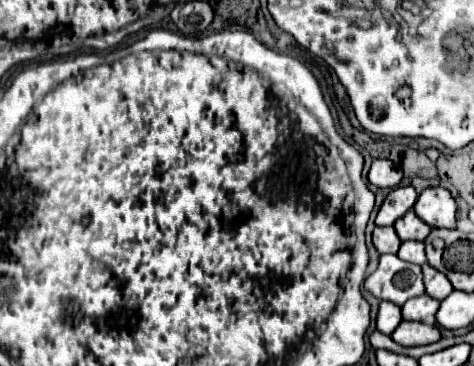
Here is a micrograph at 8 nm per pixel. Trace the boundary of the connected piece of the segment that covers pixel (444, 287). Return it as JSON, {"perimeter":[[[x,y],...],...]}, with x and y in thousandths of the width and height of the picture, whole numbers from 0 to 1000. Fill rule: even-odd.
{"perimeter":[[[903,719],[890,724],[890,751],[895,751],[895,784],[903,811],[932,822],[954,795],[954,779],[945,773],[945,762]]]}

